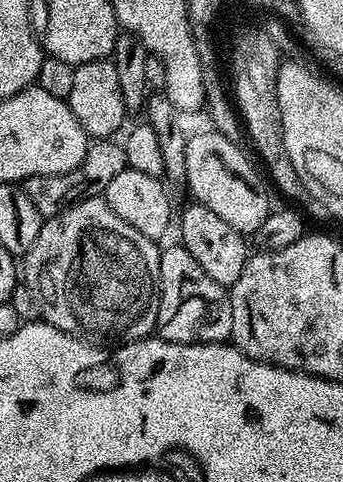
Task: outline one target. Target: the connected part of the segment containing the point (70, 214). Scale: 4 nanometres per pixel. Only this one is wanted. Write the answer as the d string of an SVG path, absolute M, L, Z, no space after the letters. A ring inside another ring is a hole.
M104 198L84 200L78 204L72 204L69 208L63 209L58 216L50 216L42 223L39 230L39 238L35 238L35 246L25 253L23 257L23 282L35 294L41 307L40 319L44 323L55 326L75 338L85 341L86 344L94 346L120 346L130 344L136 340L143 340L154 335L157 326L157 315L159 314L159 298L161 297L161 279L159 278L159 262L161 261L162 249L154 241L149 240L135 226L127 226L119 214L107 206Z

